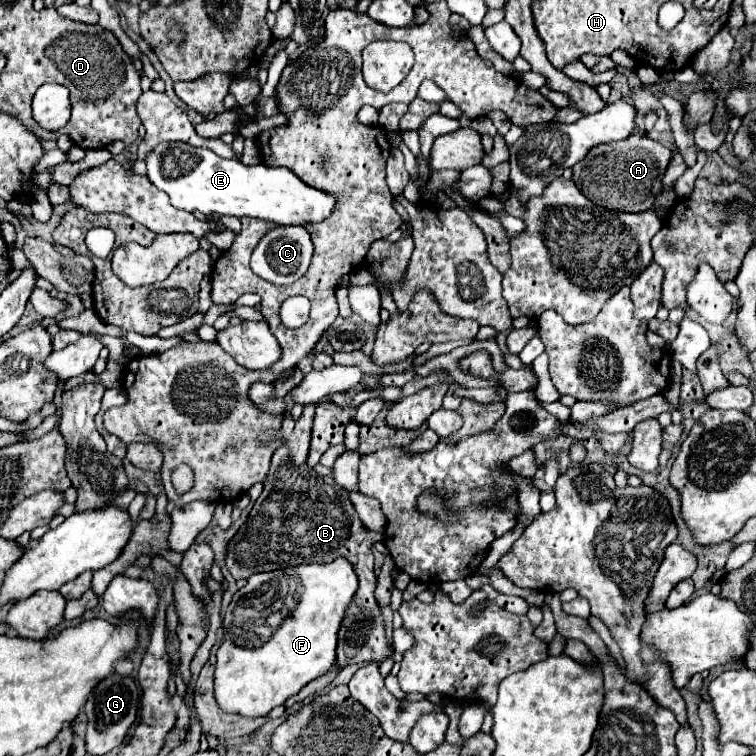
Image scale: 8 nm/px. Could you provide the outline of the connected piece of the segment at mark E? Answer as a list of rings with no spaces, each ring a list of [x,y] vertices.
[[[161,144],[159,148],[159,156],[147,156],[145,158],[147,164],[147,178],[163,192],[169,194],[171,204],[177,210],[185,210],[185,212],[201,212],[205,216],[251,216],[251,218],[261,218],[261,220],[271,220],[277,224],[285,224],[285,226],[295,226],[295,224],[305,224],[305,222],[319,222],[325,220],[325,216],[329,216],[331,208],[335,206],[335,196],[325,194],[321,190],[315,190],[307,184],[303,184],[301,180],[297,180],[297,176],[293,176],[291,170],[287,168],[279,168],[279,166],[267,166],[267,164],[257,164],[257,166],[245,166],[241,164],[241,160],[227,160],[217,156],[215,152],[203,148],[197,150],[189,144]]]

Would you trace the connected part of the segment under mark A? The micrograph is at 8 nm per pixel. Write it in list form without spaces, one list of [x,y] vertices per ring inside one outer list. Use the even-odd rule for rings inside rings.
[[[631,134],[623,140],[623,150],[605,150],[605,146],[593,148],[585,160],[573,166],[573,182],[597,206],[617,212],[645,212],[653,208],[655,198],[661,194],[661,176],[665,176],[671,158],[673,152],[661,142],[645,134]]]

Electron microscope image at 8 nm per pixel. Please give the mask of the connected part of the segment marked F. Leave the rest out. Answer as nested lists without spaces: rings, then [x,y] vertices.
[[[337,558],[329,564],[305,564],[253,574],[247,580],[247,586],[233,594],[233,600],[223,616],[225,642],[217,650],[217,664],[213,674],[217,706],[223,712],[249,718],[267,716],[275,706],[281,706],[287,698],[295,696],[305,684],[329,672],[335,664],[337,630],[355,590],[357,576],[345,558]]]

